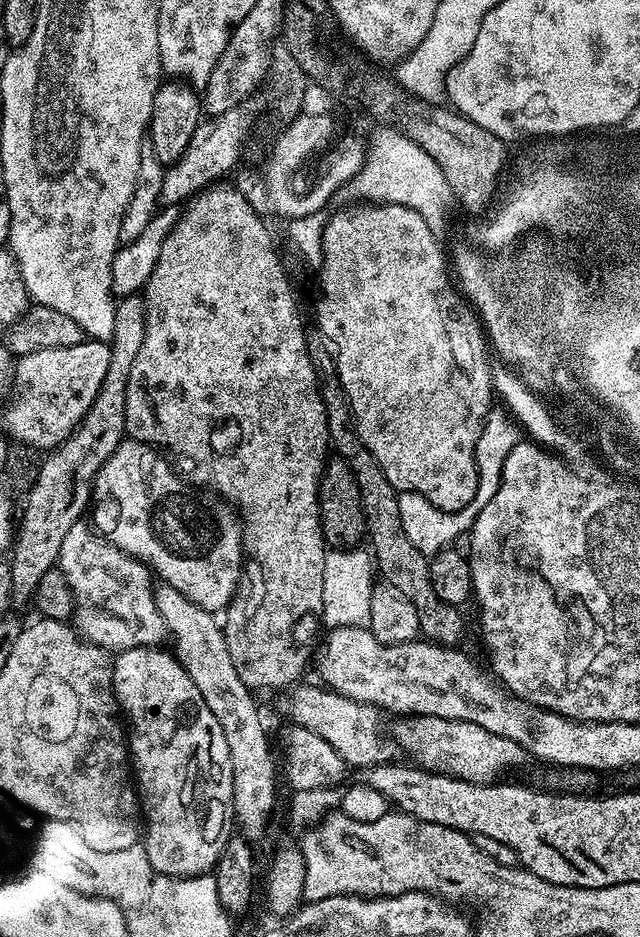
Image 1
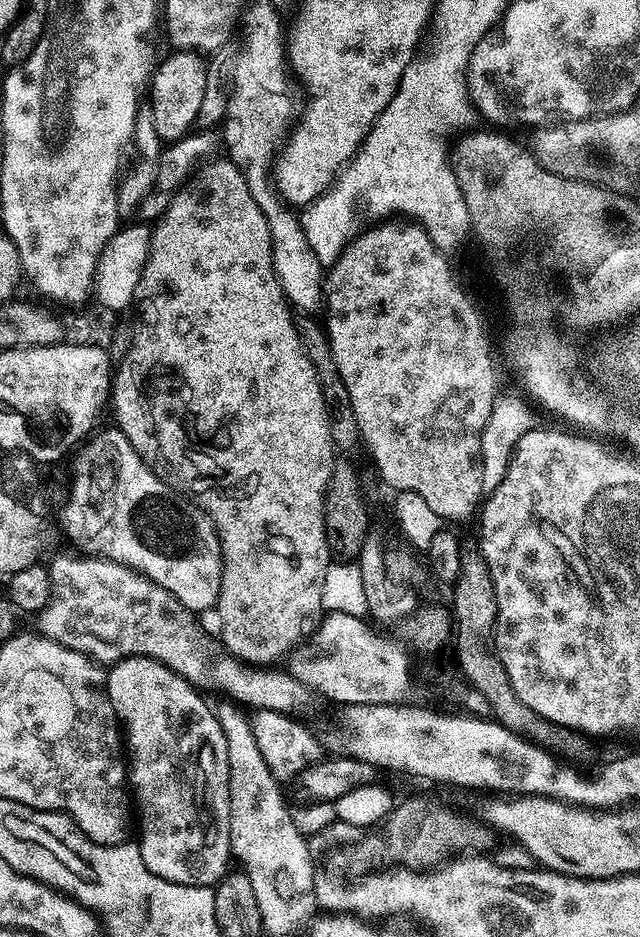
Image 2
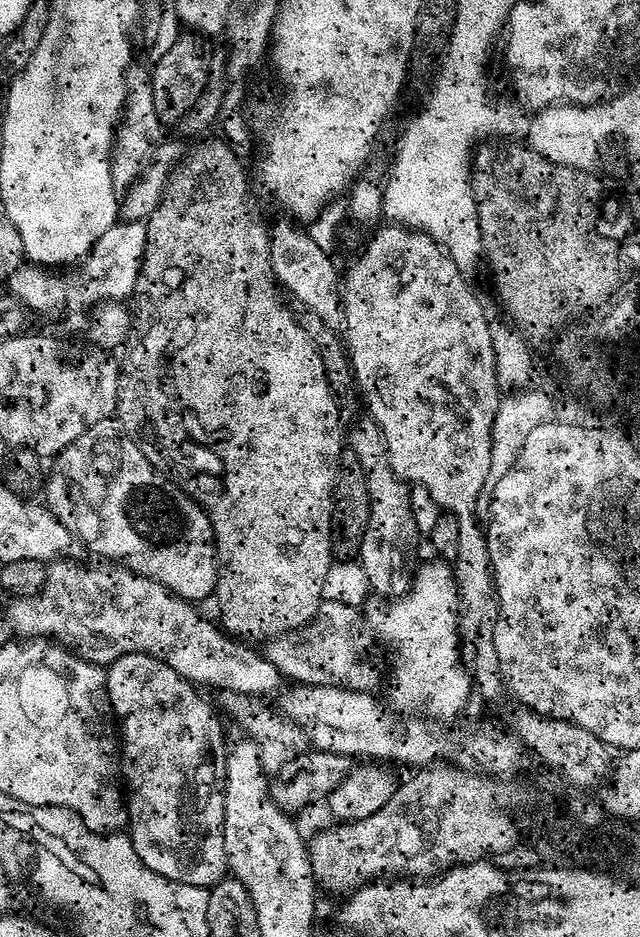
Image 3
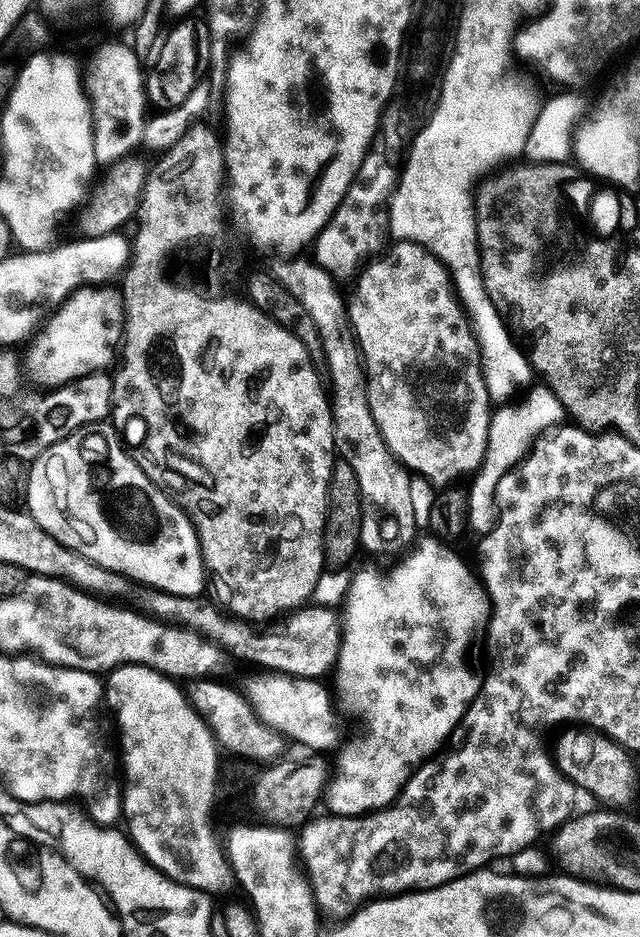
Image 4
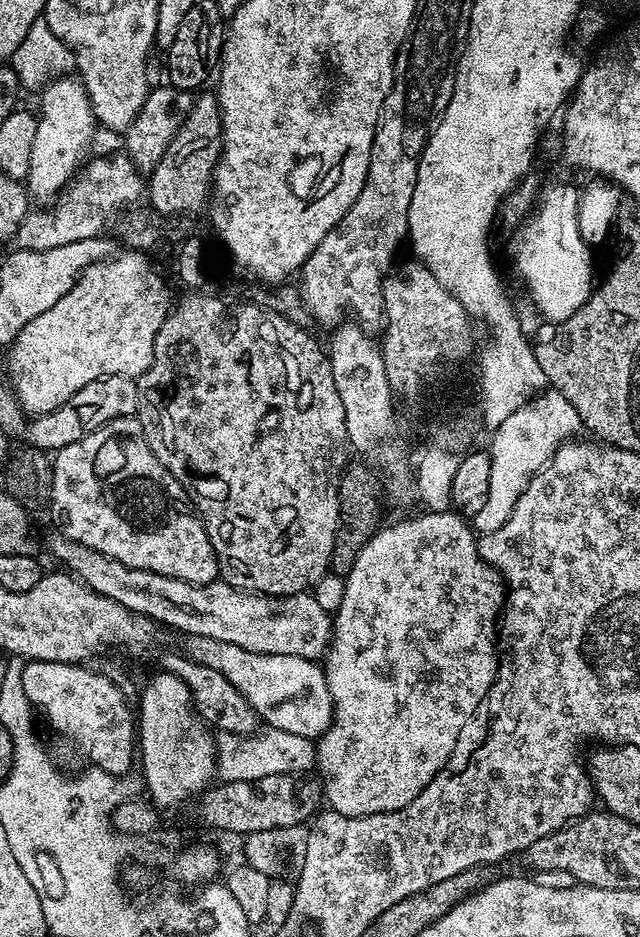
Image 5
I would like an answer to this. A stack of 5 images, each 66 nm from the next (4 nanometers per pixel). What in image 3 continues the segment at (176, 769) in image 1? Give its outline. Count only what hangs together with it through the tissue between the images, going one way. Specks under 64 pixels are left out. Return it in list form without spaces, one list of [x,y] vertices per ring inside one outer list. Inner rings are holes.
[[[135,652],[115,660],[106,675],[108,701],[118,721],[118,740],[122,745],[122,780],[126,785],[128,809],[126,832],[134,850],[146,868],[168,880],[211,889],[225,879],[228,872],[224,849],[224,793],[212,792],[222,772],[216,760],[223,761],[226,756],[220,724],[212,717],[211,708],[196,694],[197,689],[160,660]]]

